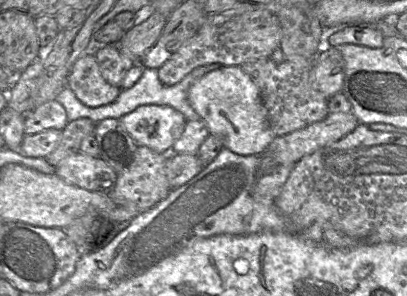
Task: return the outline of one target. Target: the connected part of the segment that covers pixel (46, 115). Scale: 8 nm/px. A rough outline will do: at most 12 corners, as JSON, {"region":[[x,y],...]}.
{"region":[[55,99],[25,115],[24,133],[68,122],[65,108]]}

